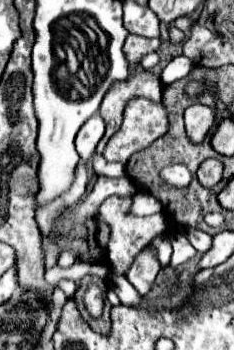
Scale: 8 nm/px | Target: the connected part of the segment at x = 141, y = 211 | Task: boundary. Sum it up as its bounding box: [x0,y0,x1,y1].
[131,192,163,216]

